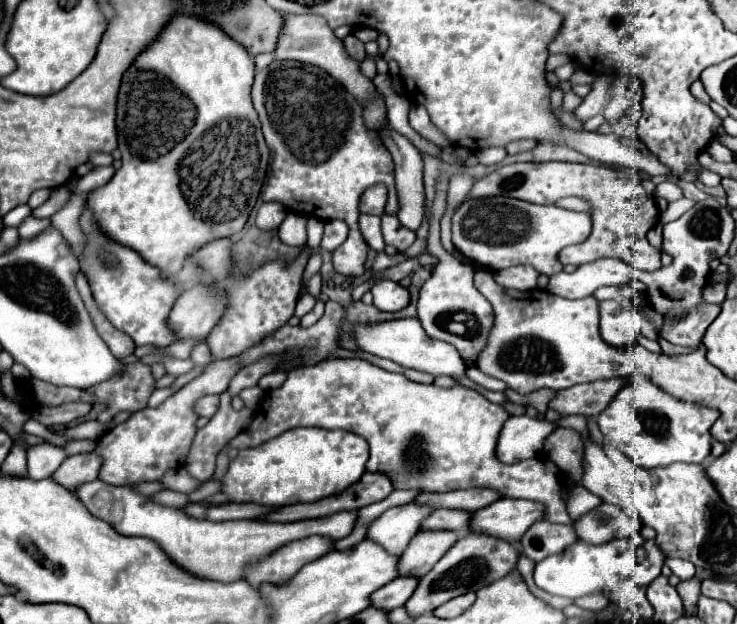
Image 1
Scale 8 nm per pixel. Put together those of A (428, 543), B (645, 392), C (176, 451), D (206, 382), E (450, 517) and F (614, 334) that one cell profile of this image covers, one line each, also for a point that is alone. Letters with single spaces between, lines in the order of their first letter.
A
B
C D
E
F

